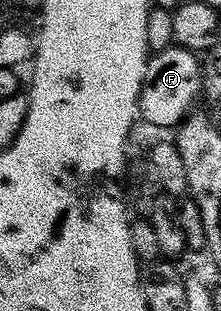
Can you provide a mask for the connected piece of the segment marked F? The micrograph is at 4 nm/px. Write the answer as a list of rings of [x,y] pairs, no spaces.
[[[171,46],[153,53],[147,59],[146,73],[142,79],[142,93],[138,99],[141,119],[158,128],[170,128],[182,123],[195,107],[202,91],[202,69],[199,57],[186,48]]]

